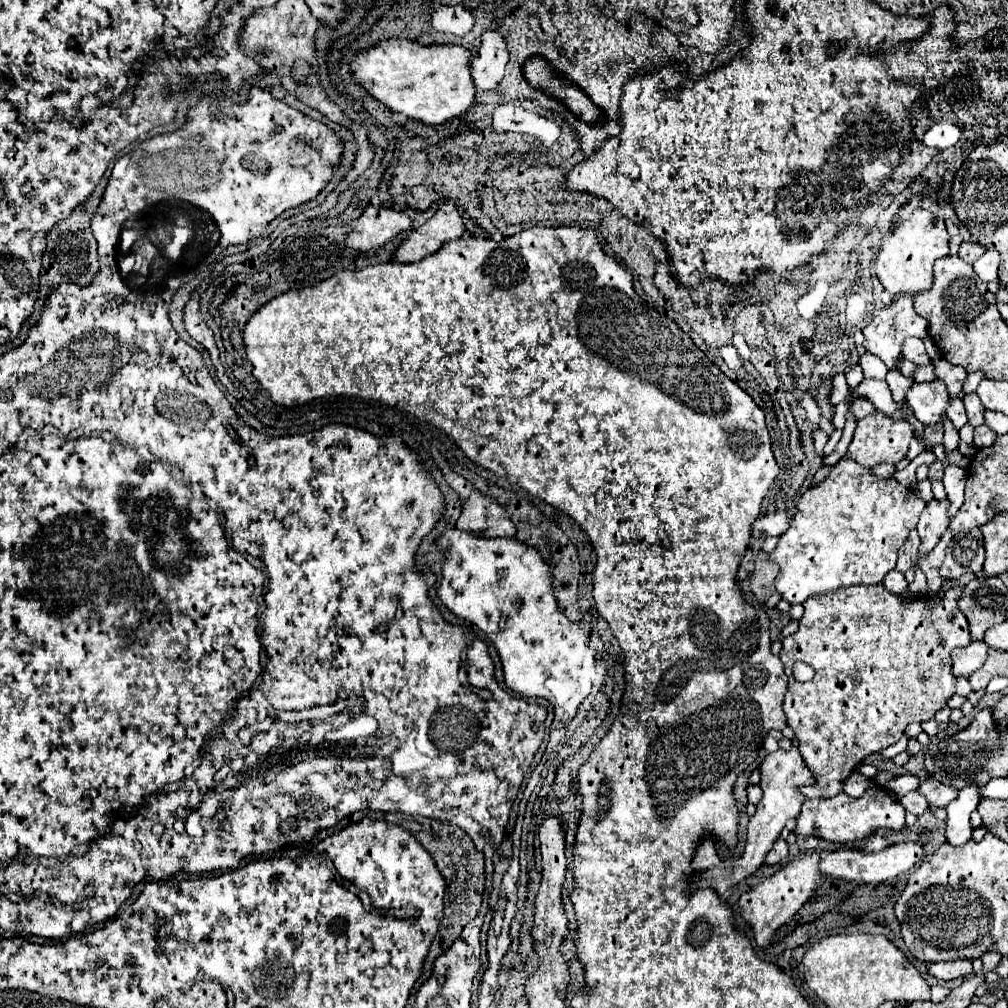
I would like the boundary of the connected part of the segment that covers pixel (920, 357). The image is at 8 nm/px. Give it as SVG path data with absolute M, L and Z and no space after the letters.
M915 337L905 339L905 343L903 343L903 357L913 361L915 365L929 365L931 363L931 357L927 355L923 341L915 339Z

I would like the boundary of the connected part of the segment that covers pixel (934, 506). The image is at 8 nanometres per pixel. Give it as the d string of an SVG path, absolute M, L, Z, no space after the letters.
M931 499L927 503L925 511L921 513L919 525L917 525L917 531L919 531L919 537L921 537L919 555L925 555L927 551L931 551L937 545L937 541L941 539L941 535L945 533L945 529L949 527L947 509L949 509L947 499L943 499L943 501Z

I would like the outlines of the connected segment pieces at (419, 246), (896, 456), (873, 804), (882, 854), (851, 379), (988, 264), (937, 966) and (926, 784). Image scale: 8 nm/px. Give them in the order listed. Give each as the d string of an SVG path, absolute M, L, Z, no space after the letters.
M443 203L431 219L413 229L393 251L397 263L415 263L435 253L443 243L453 241L465 233L463 219L453 203Z
M875 411L857 421L857 429L849 445L849 457L855 459L859 465L867 465L867 467L875 467L881 463L899 463L901 459L905 459L911 439L913 439L913 427L907 421L903 419L895 421L889 415Z
M869 787L861 797L839 793L831 799L807 799L797 817L797 835L815 835L833 843L853 843L877 829L901 829L905 825L905 809L883 787Z
M919 841L895 843L883 851L873 851L873 853L867 853L863 849L837 849L833 853L827 853L821 859L819 869L827 879L833 879L833 881L843 879L843 881L859 881L859 883L883 883L913 869L921 861L923 849L925 849L923 843Z
M857 365L857 367L849 367L845 375L847 375L849 393L853 393L853 391L855 391L855 387L859 387L859 383L863 381L863 371L861 371L861 365Z
M987 249L975 263L973 263L975 273L983 283L997 281L997 269L999 269L999 253Z
M957 959L957 961L945 961L945 963L929 963L929 973L941 981L953 981L953 979L969 977L973 973L973 967L971 967L971 961Z
M927 777L925 781L921 781L919 791L927 797L927 803L931 807L947 807L949 801L953 801L959 795L957 789L947 787L947 785L943 785L943 783L939 783L939 781L931 779L931 777Z

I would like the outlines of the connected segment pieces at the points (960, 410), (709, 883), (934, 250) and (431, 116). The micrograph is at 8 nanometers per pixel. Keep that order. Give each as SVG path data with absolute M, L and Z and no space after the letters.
M957 397L950 399L946 415L958 431L967 423L963 401Z
M791 747L789 751L775 751L769 753L763 761L761 761L761 789L763 789L763 799L757 803L757 811L755 815L749 819L749 831L747 831L747 845L745 851L741 855L741 859L737 861L723 861L713 869L701 871L701 875L693 881L693 889L699 887L711 887L715 889L719 895L723 895L727 889L731 889L733 885L745 881L749 875L753 875L765 861L765 855L771 851L775 839L779 837L781 829L785 827L787 819L795 819L799 815L799 807L805 801L805 795L801 793L801 787L807 787L813 783L813 775L811 769L803 763L803 757L799 753L797 747Z
M917 209L913 211L913 215L909 219L905 219L903 223L897 225L897 229L893 233L889 233L883 241L881 241L881 253L877 257L875 263L875 273L879 275L883 287L889 291L889 295L895 299L897 295L919 295L919 291L929 291L931 283L933 283L933 263L941 257L949 255L949 235L945 231L945 221L931 215L929 211Z
M385 39L357 53L349 63L351 77L375 101L393 113L425 125L443 125L447 119L467 111L475 97L469 73L469 51L461 45L419 45L409 39Z

